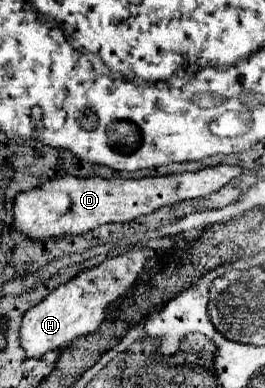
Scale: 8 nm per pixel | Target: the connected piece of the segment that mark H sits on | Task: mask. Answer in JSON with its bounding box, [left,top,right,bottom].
[21,249,147,357]

